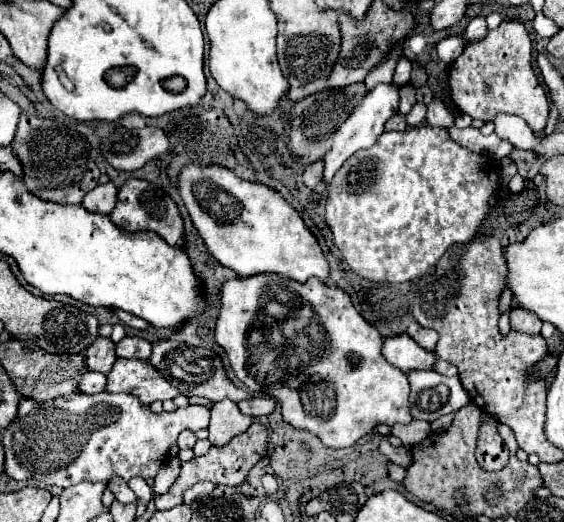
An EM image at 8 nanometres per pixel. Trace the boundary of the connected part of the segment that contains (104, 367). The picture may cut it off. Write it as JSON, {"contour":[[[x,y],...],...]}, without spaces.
{"contour":[[[97,338],[87,350],[87,368],[101,372],[101,374],[109,374],[109,370],[113,368],[117,354],[115,354],[115,342],[111,338]]]}

